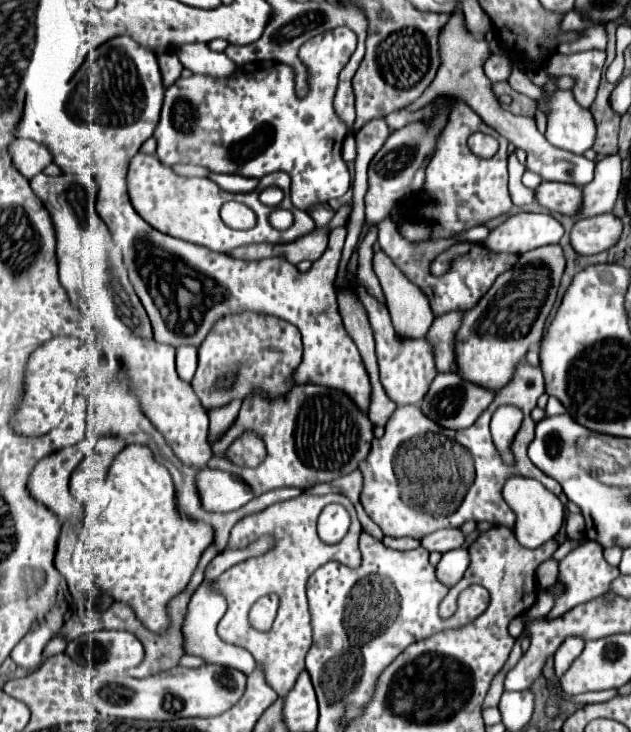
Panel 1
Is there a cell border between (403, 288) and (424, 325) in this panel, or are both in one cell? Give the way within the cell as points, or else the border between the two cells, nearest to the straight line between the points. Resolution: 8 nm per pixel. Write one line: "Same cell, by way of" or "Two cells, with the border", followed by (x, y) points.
Same cell, by way of (417, 307)

